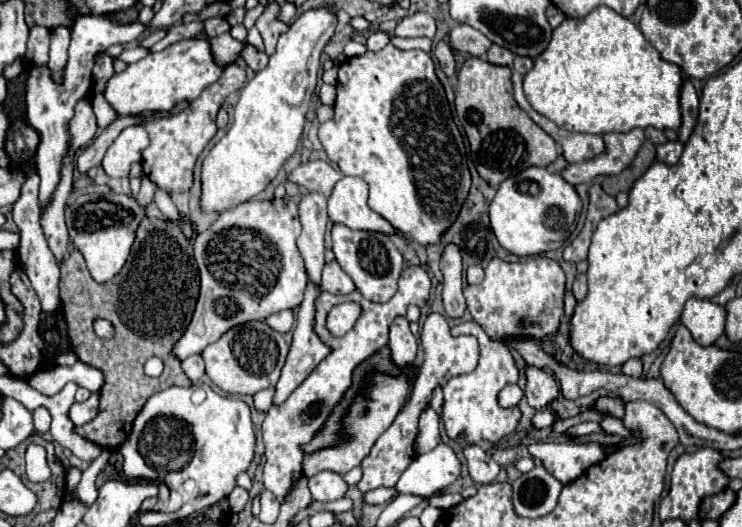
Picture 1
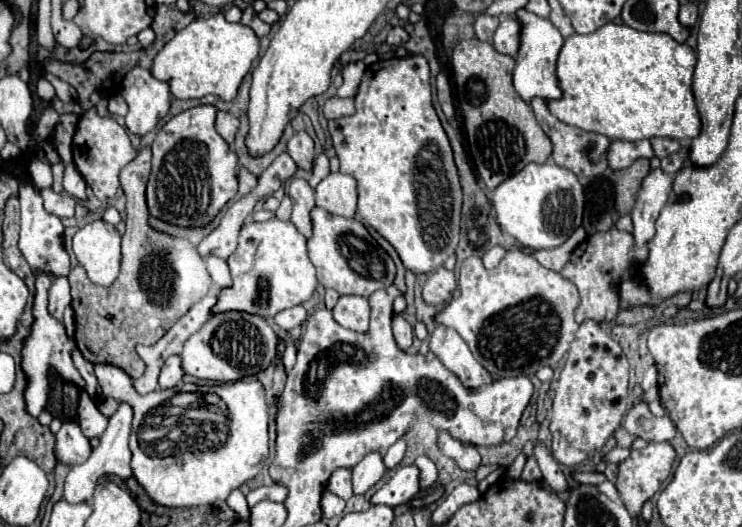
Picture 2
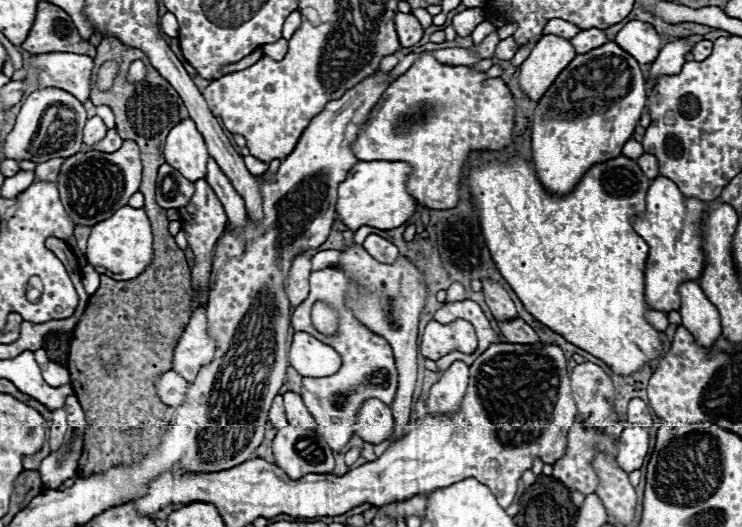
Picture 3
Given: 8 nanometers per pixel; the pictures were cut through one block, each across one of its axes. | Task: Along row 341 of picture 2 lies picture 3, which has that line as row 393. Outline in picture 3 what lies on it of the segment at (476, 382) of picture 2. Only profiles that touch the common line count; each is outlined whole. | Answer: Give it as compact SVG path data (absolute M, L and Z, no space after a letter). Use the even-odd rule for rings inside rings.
M456 360L430 388L430 396L426 402L428 414L454 414L460 408L460 398L464 396L466 386L468 366L462 360Z

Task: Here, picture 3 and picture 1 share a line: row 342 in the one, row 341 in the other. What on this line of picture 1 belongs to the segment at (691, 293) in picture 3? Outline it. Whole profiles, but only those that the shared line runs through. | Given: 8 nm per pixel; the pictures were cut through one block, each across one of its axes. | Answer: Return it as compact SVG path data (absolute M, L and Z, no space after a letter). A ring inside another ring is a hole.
M690 298L684 306L682 324L692 332L696 342L710 346L724 332L726 308L704 298Z

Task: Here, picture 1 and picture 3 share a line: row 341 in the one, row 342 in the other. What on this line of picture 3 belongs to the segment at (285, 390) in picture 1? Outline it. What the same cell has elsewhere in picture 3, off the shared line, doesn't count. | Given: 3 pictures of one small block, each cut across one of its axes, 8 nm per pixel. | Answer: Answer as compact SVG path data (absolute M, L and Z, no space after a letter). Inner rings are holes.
M296 332L290 346L290 364L302 376L322 378L340 368L340 356L326 344L318 342L306 332Z

